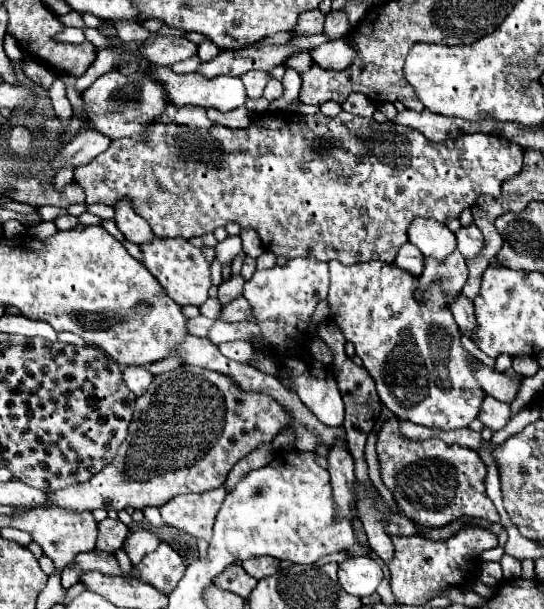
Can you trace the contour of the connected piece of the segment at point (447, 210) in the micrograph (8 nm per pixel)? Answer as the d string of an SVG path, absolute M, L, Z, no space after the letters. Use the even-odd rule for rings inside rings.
M167 103L163 115L147 125L143 141L111 141L105 153L77 167L73 179L83 187L87 205L103 203L113 207L127 197L133 211L163 239L201 237L231 221L241 229L257 231L263 247L277 257L313 257L325 263L337 259L343 265L353 265L371 259L393 263L399 247L407 241L407 227L413 219L429 217L439 223L457 219L481 195L501 197L503 183L523 167L523 147L497 135L473 133L451 141L451 145L429 143L429 139L411 127L377 123L375 119L357 117L347 111L341 111L337 117L323 113L289 115L285 123L279 129L255 123L245 129L229 129L211 123L205 107L173 107L173 103ZM311 141L315 147L309 145Z

